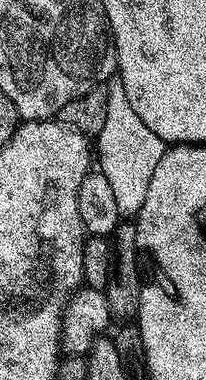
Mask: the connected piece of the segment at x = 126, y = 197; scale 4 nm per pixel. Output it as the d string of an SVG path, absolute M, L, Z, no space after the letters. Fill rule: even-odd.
M120 78L110 79L107 87L107 122L103 122L103 130L95 138L95 160L101 163L99 171L111 182L111 190L115 190L115 203L122 217L133 218L143 206L143 198L147 198L151 174L155 174L155 166L159 166L159 158L163 158L167 144L143 122L143 118L139 118L139 114L135 114Z

